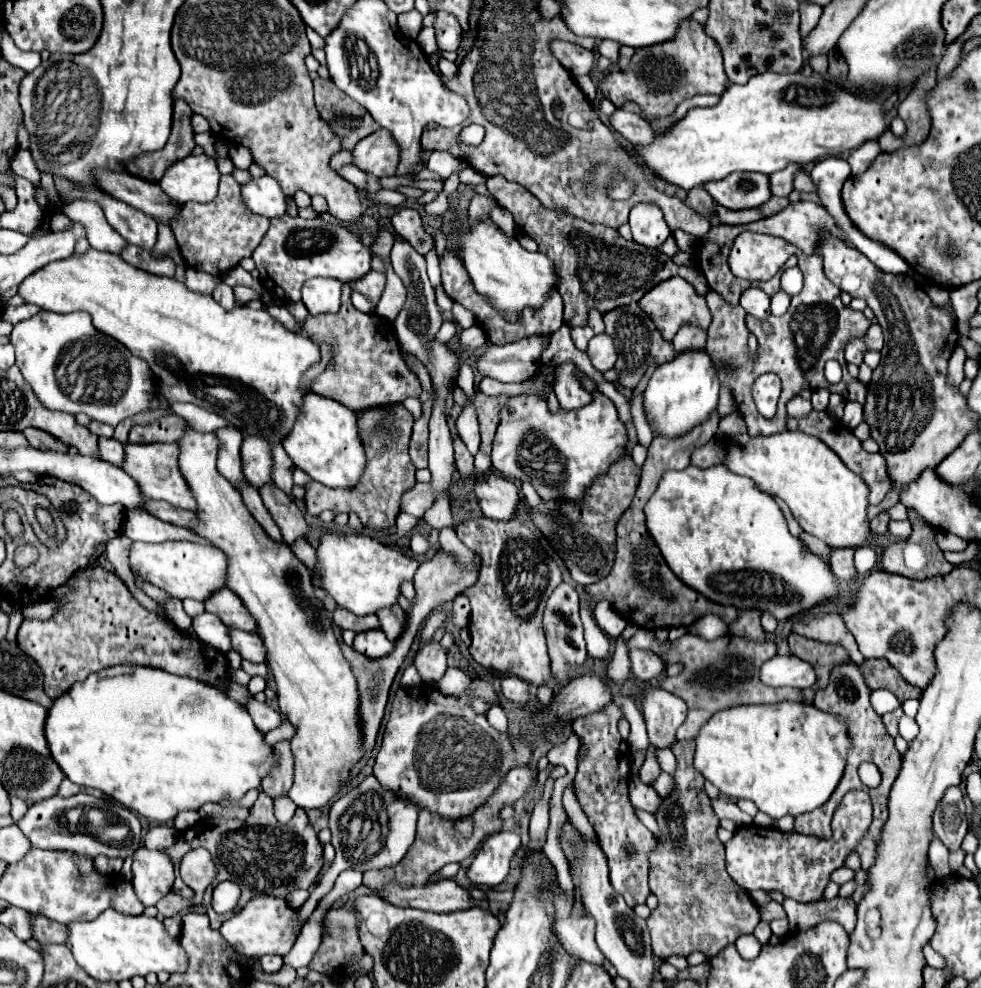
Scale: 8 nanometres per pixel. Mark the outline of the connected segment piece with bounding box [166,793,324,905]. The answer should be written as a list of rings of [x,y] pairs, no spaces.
[[[260,793],[254,807],[250,809],[248,819],[224,819],[224,817],[206,817],[200,819],[194,827],[180,833],[178,841],[172,845],[172,853],[166,853],[174,867],[176,867],[176,881],[172,887],[172,893],[192,899],[194,891],[182,883],[178,867],[180,859],[188,849],[204,847],[210,851],[212,861],[218,869],[218,875],[214,883],[222,881],[236,881],[242,889],[242,897],[238,905],[246,905],[256,895],[272,895],[272,897],[286,897],[288,893],[296,889],[308,889],[316,881],[324,857],[322,857],[322,845],[308,821],[308,815],[304,809],[296,809],[296,815],[290,819],[290,823],[280,825],[274,817],[272,799],[266,793]]]

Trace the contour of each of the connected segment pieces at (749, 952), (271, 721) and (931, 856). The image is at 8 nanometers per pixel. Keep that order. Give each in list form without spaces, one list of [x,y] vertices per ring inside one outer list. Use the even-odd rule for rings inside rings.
[[[744,935],[744,937],[738,937],[736,939],[736,949],[738,953],[744,957],[744,959],[754,959],[758,953],[760,953],[760,941],[754,937],[754,935]]]
[[[256,699],[250,701],[248,713],[254,717],[254,725],[256,725],[262,733],[268,733],[270,729],[274,729],[274,727],[280,725],[280,713],[274,711],[272,707],[268,707],[266,703],[258,703]]]
[[[932,837],[930,849],[928,849],[928,861],[936,869],[936,877],[946,877],[952,873],[948,867],[948,849],[938,837]]]

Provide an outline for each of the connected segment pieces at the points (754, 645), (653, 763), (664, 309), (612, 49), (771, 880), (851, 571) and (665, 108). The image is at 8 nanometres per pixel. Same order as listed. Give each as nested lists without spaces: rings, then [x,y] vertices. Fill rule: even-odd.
[[[686,633],[676,641],[670,641],[670,651],[666,661],[682,661],[684,669],[676,677],[662,677],[660,687],[684,699],[688,705],[688,717],[678,727],[676,739],[694,739],[698,729],[720,709],[734,705],[762,705],[762,703],[780,703],[780,701],[802,701],[800,689],[782,689],[768,687],[760,681],[760,667],[766,659],[776,655],[774,643],[760,643],[748,637],[722,635],[714,641],[706,641],[700,635]]]
[[[654,747],[648,749],[646,761],[644,761],[642,769],[640,769],[640,779],[642,779],[642,783],[646,783],[646,785],[650,785],[650,783],[658,777],[658,773],[660,773],[660,765],[658,765],[658,761],[656,761],[656,757],[654,757],[652,751],[654,751]]]
[[[672,277],[660,285],[656,285],[652,291],[648,291],[642,299],[640,299],[640,307],[652,317],[652,321],[656,323],[656,327],[660,329],[664,339],[672,339],[676,335],[676,331],[686,325],[686,323],[694,323],[702,329],[706,329],[712,321],[712,315],[708,313],[708,305],[706,299],[700,297],[696,293],[696,289],[692,289],[692,285],[688,285],[684,279],[680,277]]]
[[[600,41],[598,45],[598,53],[606,59],[610,59],[612,65],[618,63],[618,57],[620,57],[620,43],[616,41]]]
[[[850,791],[832,819],[834,835],[830,839],[818,839],[800,833],[782,833],[774,827],[744,825],[726,843],[726,871],[732,879],[748,891],[754,889],[778,889],[784,897],[800,903],[822,899],[822,891],[830,881],[832,871],[844,867],[846,857],[856,849],[864,833],[872,823],[870,795],[864,791]]]
[[[832,549],[832,553],[830,553],[828,565],[830,565],[832,573],[842,581],[852,581],[856,577],[852,553],[854,553],[854,549]]]
[[[686,19],[672,41],[638,49],[632,57],[630,71],[610,71],[598,83],[604,97],[618,109],[626,101],[634,101],[642,109],[642,117],[652,121],[654,117],[666,117],[674,113],[678,103],[694,95],[722,95],[728,89],[728,77],[722,65],[722,53],[716,41],[704,33],[704,27]]]

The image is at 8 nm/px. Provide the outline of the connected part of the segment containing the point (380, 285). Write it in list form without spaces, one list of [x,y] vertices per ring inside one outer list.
[[[370,271],[370,273],[366,273],[364,277],[360,277],[360,281],[352,281],[350,283],[350,287],[354,289],[354,291],[360,291],[360,293],[366,293],[368,297],[370,297],[370,301],[372,303],[378,303],[378,299],[380,299],[380,293],[384,291],[384,283],[386,283],[386,277],[384,277],[384,273],[380,273],[380,271]]]

